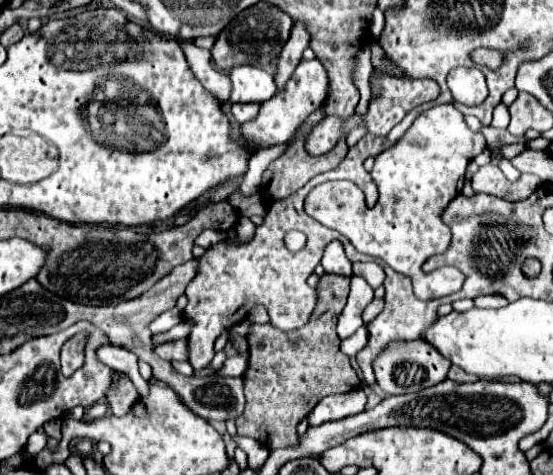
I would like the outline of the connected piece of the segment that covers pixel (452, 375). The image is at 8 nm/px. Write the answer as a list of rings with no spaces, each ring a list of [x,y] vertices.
[[[451,366],[451,370],[449,370],[449,376],[447,376],[449,380],[455,380],[455,382],[477,382],[479,378],[477,376],[473,376],[473,374],[467,374],[465,370],[461,370],[459,366]]]

